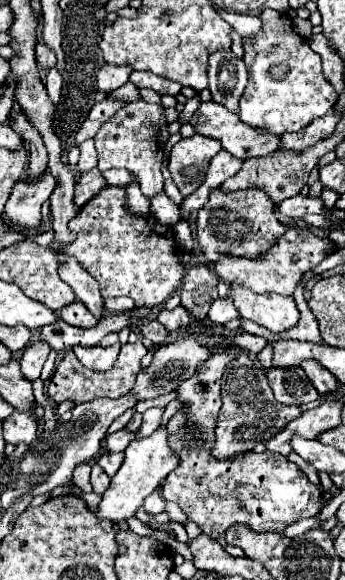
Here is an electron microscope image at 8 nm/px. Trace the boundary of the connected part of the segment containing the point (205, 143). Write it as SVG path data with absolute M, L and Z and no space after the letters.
M199 133L181 139L177 145L173 145L169 171L183 197L197 191L197 187L203 183L207 161L211 161L211 157L219 149L221 149L219 141L211 137L203 137Z

